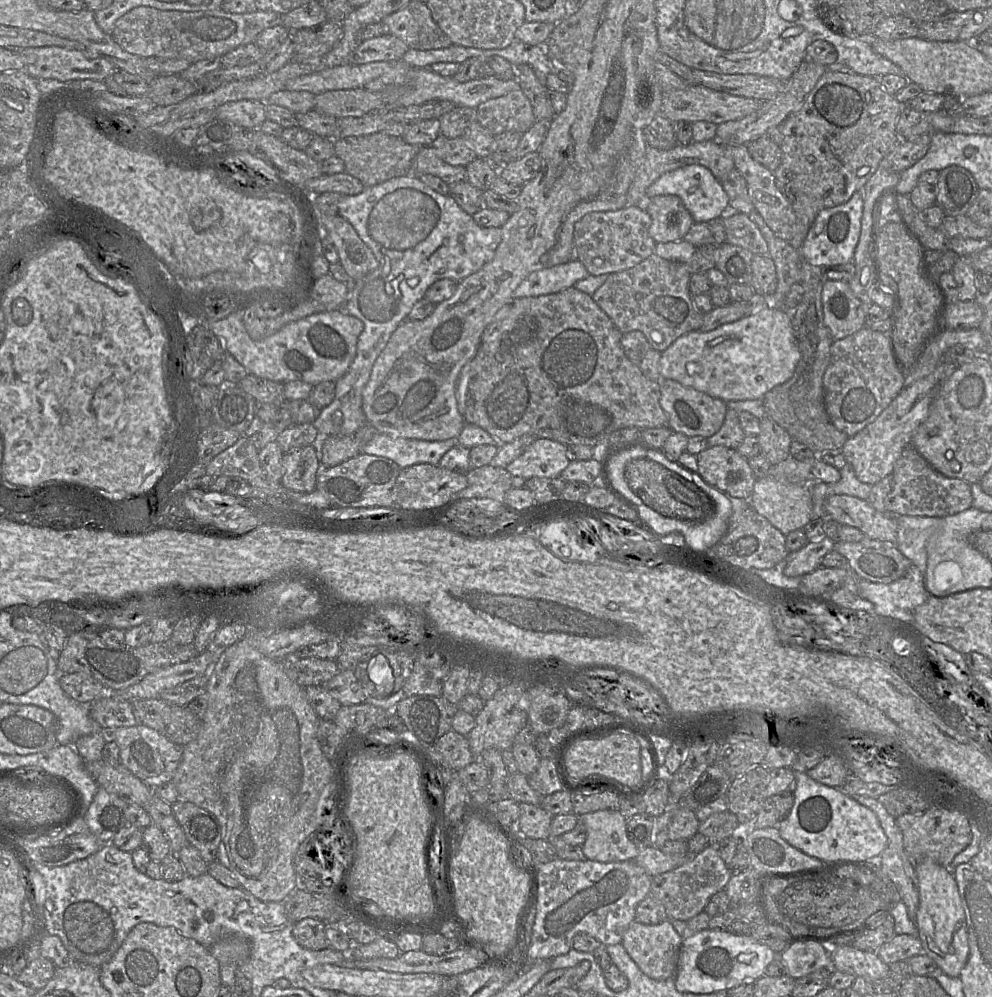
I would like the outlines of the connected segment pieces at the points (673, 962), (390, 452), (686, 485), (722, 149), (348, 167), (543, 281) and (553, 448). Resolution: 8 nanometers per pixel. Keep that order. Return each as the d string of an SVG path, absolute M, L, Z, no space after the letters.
M668 919L655 925L633 921L624 932L621 944L645 975L661 981L675 977L682 940L683 938L676 932Z
M376 434L363 446L362 454L388 458L395 462L400 467L400 469L404 469L409 466L424 463L439 465L443 455L456 445L458 445L458 438L452 438L445 441L424 441L390 437L384 434Z
M638 458L629 462L625 468L624 476L625 481L630 488L630 490L641 499L643 504L656 511L657 513L665 516L674 518L677 520L683 520L685 522L700 522L707 517L712 516L716 512L716 502L715 500L708 495L704 490L698 487L694 482L694 476L691 472L691 479L689 481L686 478L683 478L676 472L668 470L661 464L647 458Z
M716 139L706 142L692 142L688 145L676 145L669 150L648 147L644 161L638 168L635 179L628 190L628 206L635 205L644 210L651 200L646 196L646 190L651 184L667 172L692 164L706 167L718 180L726 178L726 176L735 169L730 151Z
M382 132L366 136L336 138L334 146L335 155L344 162L345 172L360 180L365 187L412 173L415 157L422 148L408 144L402 137L389 136Z
M576 259L565 264L532 272L513 292L513 299L537 297L557 293L573 287L574 284L590 274Z
M535 439L518 458L505 468L513 477L557 478L568 466L567 446L557 441Z

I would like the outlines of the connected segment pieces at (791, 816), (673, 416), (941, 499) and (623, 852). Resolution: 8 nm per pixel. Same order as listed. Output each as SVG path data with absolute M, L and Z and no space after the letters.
M795 772L794 803L786 818L777 825L780 836L791 846L808 856L823 862L841 861L857 865L877 863L888 844L888 839L876 814L868 807L858 803L836 788L821 784L810 778L806 772Z
M660 379L660 405L668 416L668 427L687 437L701 436L709 438L717 433L723 425L728 407L720 399L691 387L685 387L672 379Z
M912 444L907 446L895 463L893 486L885 499L886 511L894 516L946 517L972 507L970 484L949 478L933 469Z
M604 809L578 816L587 831L582 850L586 859L608 863L634 860L639 849L627 833L627 820L619 810Z

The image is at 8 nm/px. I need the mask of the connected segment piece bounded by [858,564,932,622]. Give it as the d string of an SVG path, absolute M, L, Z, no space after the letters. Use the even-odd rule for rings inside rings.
M914 564L904 576L891 583L859 580L858 594L874 605L876 615L907 622L914 622L915 608L932 596L925 588L925 573Z

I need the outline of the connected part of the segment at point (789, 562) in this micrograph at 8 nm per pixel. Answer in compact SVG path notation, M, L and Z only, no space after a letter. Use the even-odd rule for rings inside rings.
M825 536L810 540L801 549L790 552L785 559L784 574L787 577L801 577L821 566L826 554L833 551L835 542Z

